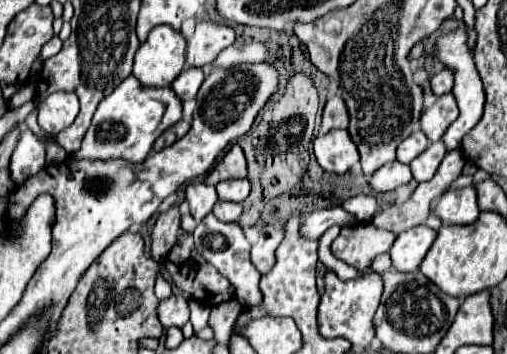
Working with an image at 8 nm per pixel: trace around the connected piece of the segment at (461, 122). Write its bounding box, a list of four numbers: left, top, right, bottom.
[437,23,485,151]

